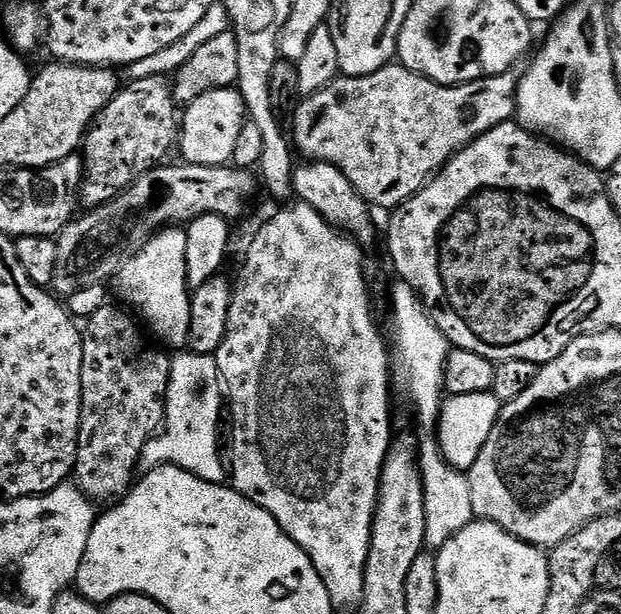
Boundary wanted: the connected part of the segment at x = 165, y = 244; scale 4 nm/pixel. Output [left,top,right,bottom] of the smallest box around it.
[110,226,192,352]

